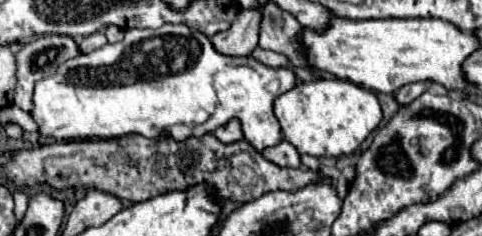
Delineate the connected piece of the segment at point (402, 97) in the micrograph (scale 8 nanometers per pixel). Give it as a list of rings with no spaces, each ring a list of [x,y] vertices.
[[[414,82],[414,84],[406,84],[396,92],[396,102],[400,102],[400,106],[410,104],[412,100],[416,100],[422,92],[426,92],[430,88],[430,82]]]

